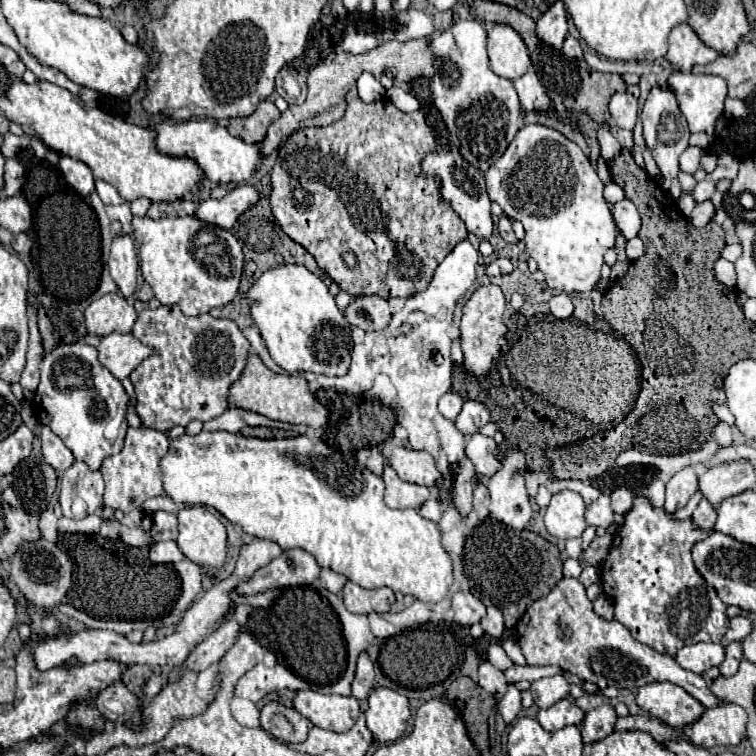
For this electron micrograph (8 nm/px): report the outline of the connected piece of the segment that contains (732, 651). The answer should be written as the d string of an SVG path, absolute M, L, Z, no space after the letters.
M729 643L725 645L725 659L723 663L719 665L719 671L721 675L735 675L737 667L739 667L739 661L743 659L743 649L741 649L741 643Z

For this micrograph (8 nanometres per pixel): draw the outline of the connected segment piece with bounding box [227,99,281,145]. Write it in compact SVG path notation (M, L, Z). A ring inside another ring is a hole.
M267 99L267 101L259 103L259 107L253 115L243 117L243 119L239 119L239 117L231 119L227 129L231 131L231 135L243 139L245 143L255 143L257 145L257 143L263 141L269 123L275 121L279 115L281 115L279 109Z

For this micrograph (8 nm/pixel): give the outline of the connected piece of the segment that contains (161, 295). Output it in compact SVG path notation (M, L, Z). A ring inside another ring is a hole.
M133 217L133 233L139 243L139 267L143 279L151 285L155 297L163 305L179 305L183 315L195 317L201 313L209 313L213 307L223 307L233 301L239 289L239 277L243 272L245 257L242 243L229 231L215 227L218 238L225 241L231 257L231 276L211 276L207 269L195 259L191 244L195 235L203 231L203 221L195 217L165 217L159 221L147 217Z

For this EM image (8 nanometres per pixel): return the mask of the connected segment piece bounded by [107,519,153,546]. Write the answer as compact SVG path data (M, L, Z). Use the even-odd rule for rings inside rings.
M107 519L107 523L117 527L120 539L128 545L143 546L153 542L153 538L149 537L149 533L145 533L142 527L129 528L121 525L121 523L117 523L117 521L109 521L109 519Z

